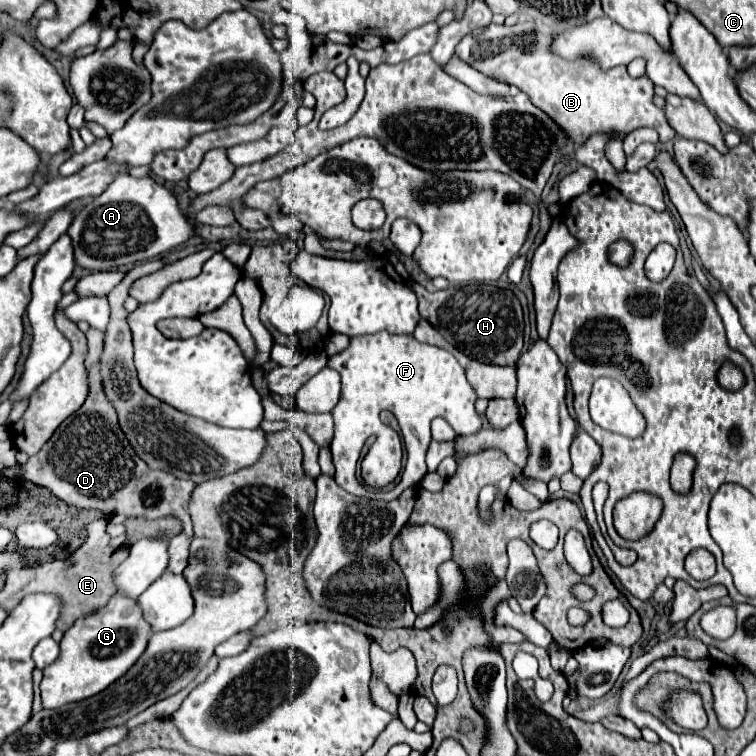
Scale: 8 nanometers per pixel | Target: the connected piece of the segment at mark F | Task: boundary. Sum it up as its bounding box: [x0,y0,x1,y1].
[326,334,482,500]

